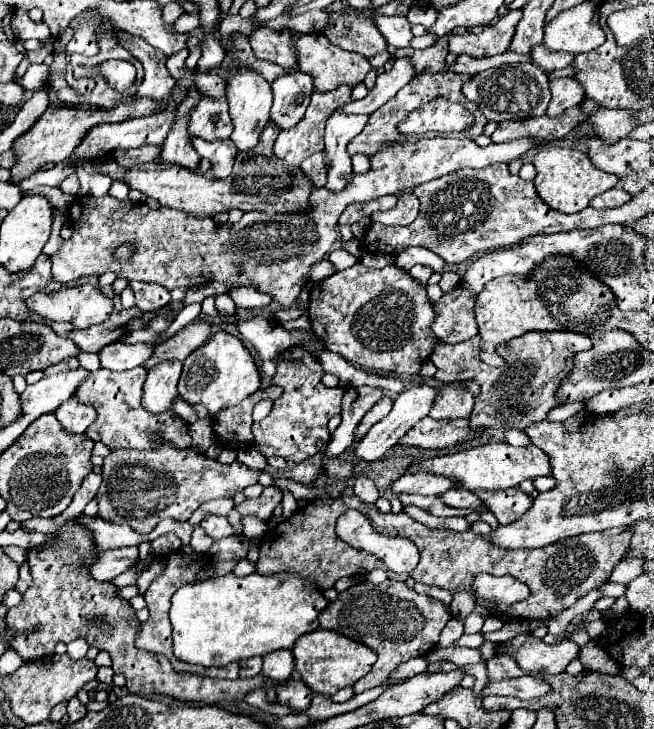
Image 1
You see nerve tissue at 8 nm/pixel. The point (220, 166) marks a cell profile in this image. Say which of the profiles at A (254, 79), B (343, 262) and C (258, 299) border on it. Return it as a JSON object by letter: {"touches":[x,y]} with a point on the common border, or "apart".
{"A":{"touches":[234,144]},"B":"apart","C":"apart"}

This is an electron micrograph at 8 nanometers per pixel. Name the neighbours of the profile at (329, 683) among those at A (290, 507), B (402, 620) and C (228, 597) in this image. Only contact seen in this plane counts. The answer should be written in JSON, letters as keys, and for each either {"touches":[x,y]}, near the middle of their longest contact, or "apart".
{"A":"apart","B":{"touches":[355,641]},"C":{"touches":[302,635]}}

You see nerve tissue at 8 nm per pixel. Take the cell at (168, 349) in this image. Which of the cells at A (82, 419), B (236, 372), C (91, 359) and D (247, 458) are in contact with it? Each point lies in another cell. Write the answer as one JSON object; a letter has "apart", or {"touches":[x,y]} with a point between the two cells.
{"A":"apart","B":{"touches":[196,347]},"C":"apart","D":"apart"}

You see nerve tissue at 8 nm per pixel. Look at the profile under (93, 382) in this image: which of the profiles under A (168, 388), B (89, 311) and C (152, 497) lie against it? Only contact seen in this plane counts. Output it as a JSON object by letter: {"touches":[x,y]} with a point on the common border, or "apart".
{"A":{"touches":[141,402]},"B":"apart","C":{"touches":[152,447]}}

